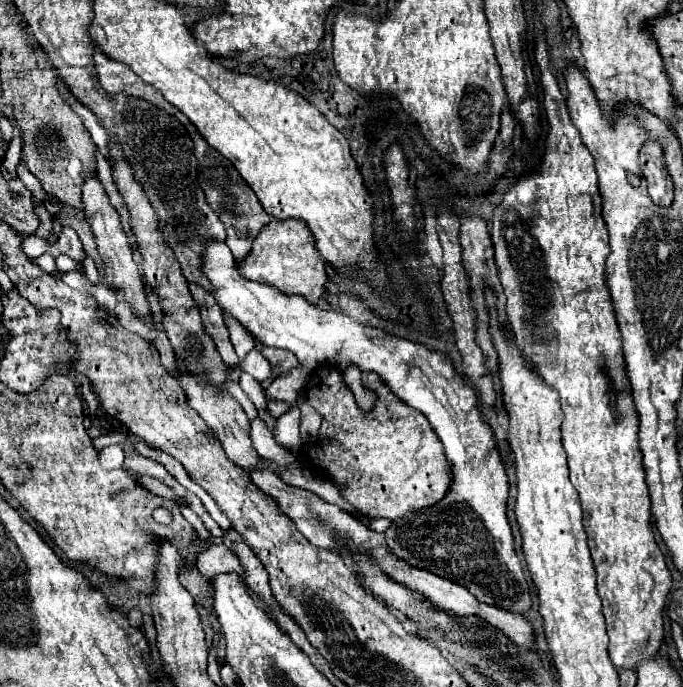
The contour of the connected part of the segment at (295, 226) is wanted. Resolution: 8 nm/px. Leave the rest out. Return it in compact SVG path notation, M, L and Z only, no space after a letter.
M285 219L269 223L253 241L253 249L243 263L237 263L241 275L251 281L271 285L283 295L303 295L309 303L317 305L329 281L327 265L317 253L315 237L301 219Z

